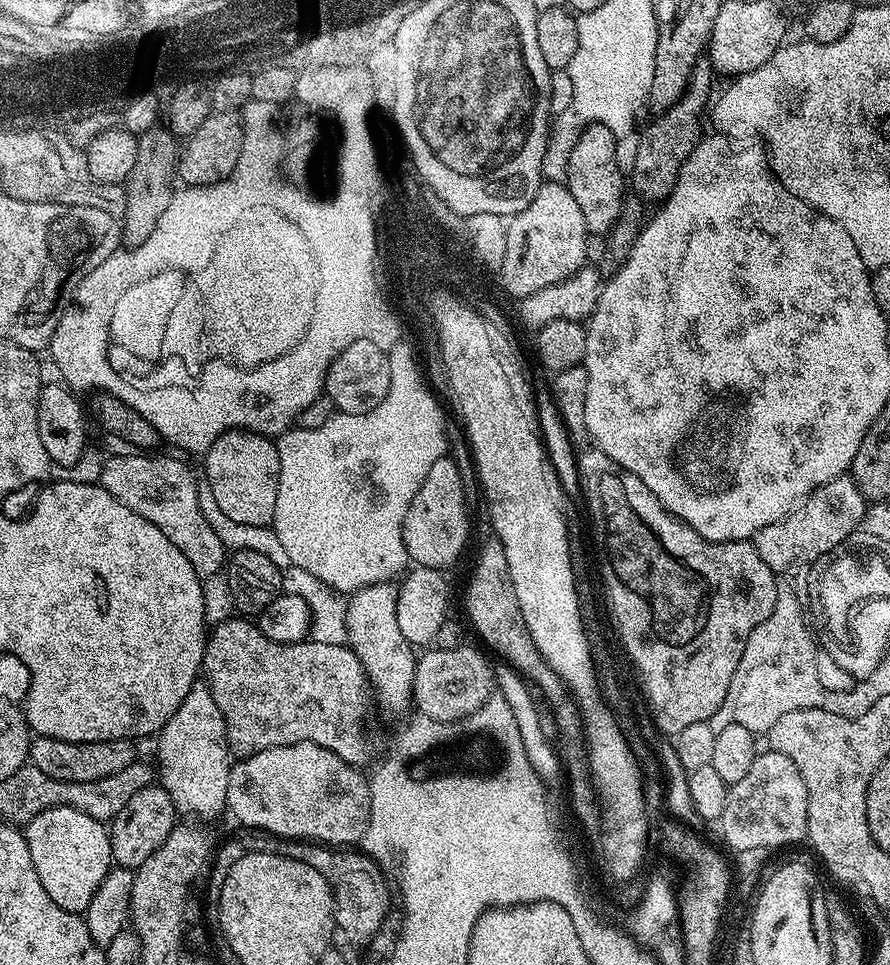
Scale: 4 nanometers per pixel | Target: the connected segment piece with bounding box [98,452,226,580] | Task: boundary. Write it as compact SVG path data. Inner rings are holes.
M156 454L109 455L103 464L99 484L118 502L146 518L152 525L185 554L186 560L194 566L194 572L202 580L217 575L226 560L225 546L215 530L206 522L199 504L200 484L191 470L180 460Z

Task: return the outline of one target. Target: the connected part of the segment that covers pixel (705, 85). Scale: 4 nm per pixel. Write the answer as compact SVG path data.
M701 58L694 66L688 89L684 91L680 101L652 118L656 120L650 121L645 126L644 133L636 144L636 153L632 156L630 188L635 195L649 205L656 206L668 199L676 185L680 168L686 162L686 158L690 158L694 146L702 138L700 119L703 116L705 119L706 109L714 96L712 76L714 77L714 69L711 63Z

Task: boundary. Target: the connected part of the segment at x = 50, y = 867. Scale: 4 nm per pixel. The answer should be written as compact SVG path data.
M51 808L30 821L23 833L46 894L62 910L84 913L114 864L109 829L101 821L90 818L90 814L82 814L82 810Z

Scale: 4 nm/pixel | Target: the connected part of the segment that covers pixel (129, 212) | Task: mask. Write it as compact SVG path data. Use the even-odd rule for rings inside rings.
M159 124L137 135L138 162L124 182L126 206L121 221L121 235L125 245L129 244L132 250L148 244L148 236L156 229L158 220L163 211L170 204L174 191L172 185L178 170L179 149L177 139L165 125Z

